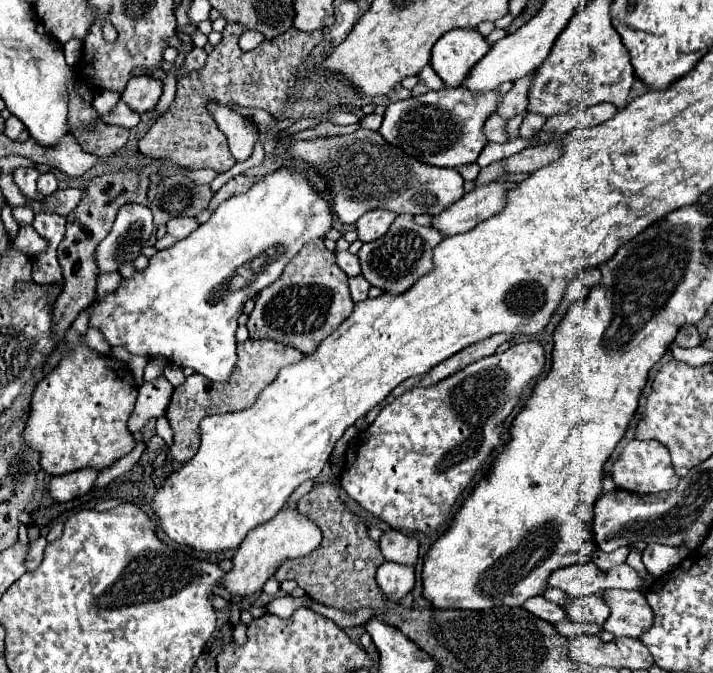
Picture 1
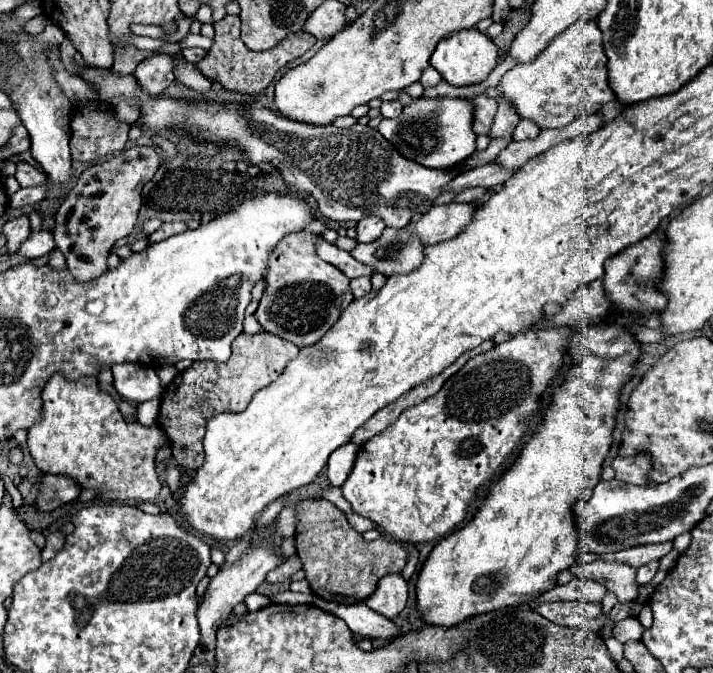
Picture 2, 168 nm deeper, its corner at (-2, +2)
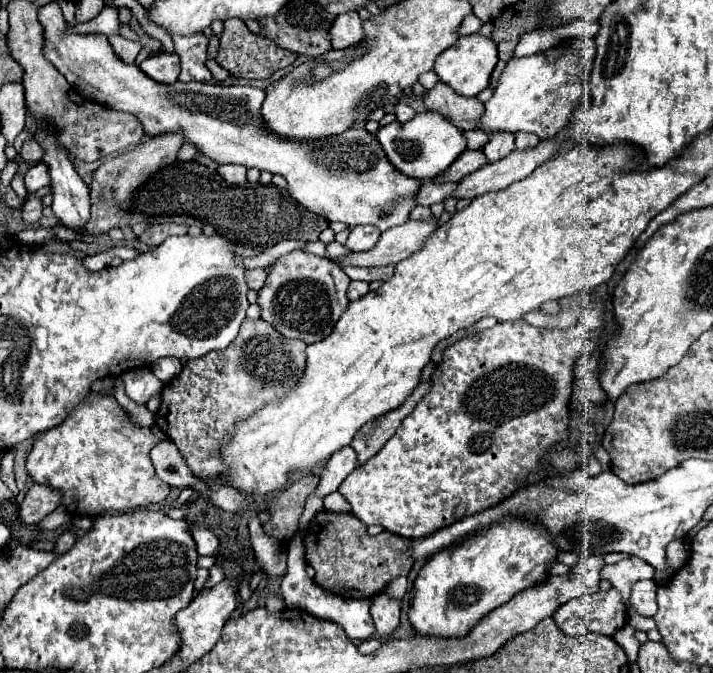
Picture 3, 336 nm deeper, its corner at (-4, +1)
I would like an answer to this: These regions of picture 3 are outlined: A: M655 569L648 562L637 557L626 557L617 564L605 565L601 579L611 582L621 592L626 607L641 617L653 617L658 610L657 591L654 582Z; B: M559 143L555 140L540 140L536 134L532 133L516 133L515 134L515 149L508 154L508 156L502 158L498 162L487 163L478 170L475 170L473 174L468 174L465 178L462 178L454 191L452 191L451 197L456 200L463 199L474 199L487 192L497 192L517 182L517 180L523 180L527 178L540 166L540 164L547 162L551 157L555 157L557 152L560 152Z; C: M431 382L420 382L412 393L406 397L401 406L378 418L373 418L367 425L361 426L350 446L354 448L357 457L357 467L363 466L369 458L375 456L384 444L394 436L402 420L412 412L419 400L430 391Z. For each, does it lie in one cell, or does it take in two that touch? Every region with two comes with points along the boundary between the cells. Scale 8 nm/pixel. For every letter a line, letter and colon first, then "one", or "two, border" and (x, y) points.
A: two, border (652, 579), (639, 579), (630, 588), (629, 606)
B: two, border (541, 141), (528, 149), (514, 149)
C: one

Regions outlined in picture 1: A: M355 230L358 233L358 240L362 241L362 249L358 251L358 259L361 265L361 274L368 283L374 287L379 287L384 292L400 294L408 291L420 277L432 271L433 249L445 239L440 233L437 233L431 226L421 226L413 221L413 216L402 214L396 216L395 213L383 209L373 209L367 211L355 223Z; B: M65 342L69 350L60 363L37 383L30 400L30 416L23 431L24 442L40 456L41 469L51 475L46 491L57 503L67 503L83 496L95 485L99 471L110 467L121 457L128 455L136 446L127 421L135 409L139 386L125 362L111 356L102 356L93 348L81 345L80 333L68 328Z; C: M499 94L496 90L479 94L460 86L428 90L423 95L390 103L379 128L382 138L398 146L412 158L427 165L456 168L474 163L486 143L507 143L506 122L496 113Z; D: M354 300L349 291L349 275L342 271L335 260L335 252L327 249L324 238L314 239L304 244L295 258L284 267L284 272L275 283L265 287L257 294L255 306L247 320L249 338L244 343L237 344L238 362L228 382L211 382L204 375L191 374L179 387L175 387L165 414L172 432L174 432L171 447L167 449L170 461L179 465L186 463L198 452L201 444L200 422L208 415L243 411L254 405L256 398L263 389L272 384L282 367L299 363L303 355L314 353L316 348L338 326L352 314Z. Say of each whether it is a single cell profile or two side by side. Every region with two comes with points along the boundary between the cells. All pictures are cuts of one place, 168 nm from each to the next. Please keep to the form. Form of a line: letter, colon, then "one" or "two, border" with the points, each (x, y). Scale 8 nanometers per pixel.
A: two, border (396, 216), (385, 233), (364, 244)
B: two, border (97, 472), (93, 468), (87, 467), (52, 476)
C: two, border (494, 112), (484, 121), (482, 128), (483, 134), (489, 141)
D: two, border (249, 338), (270, 338), (288, 346), (293, 346), (303, 354)

